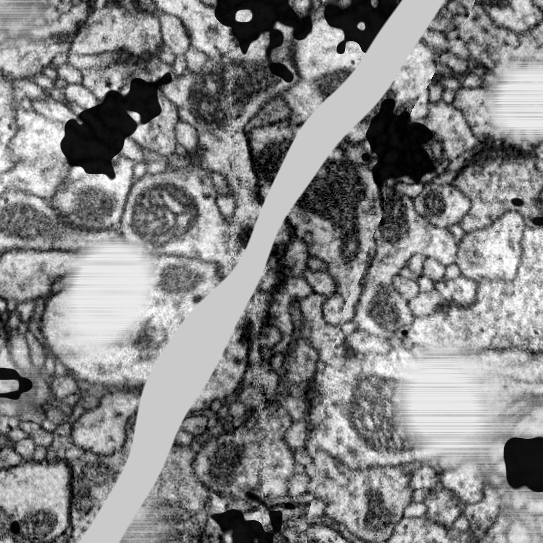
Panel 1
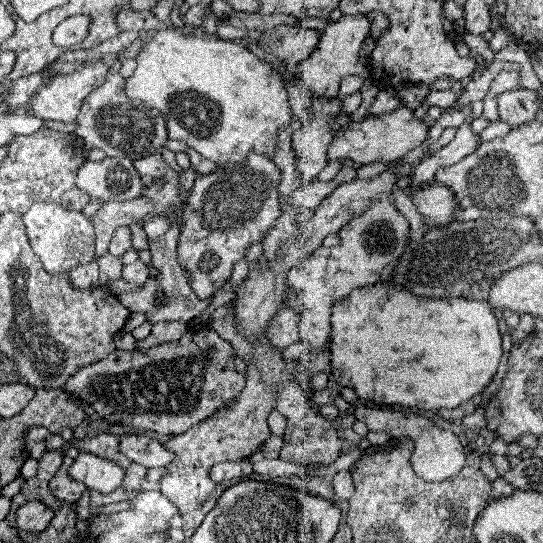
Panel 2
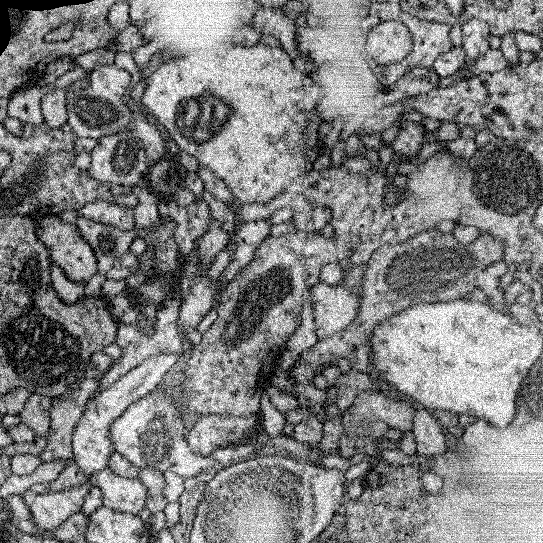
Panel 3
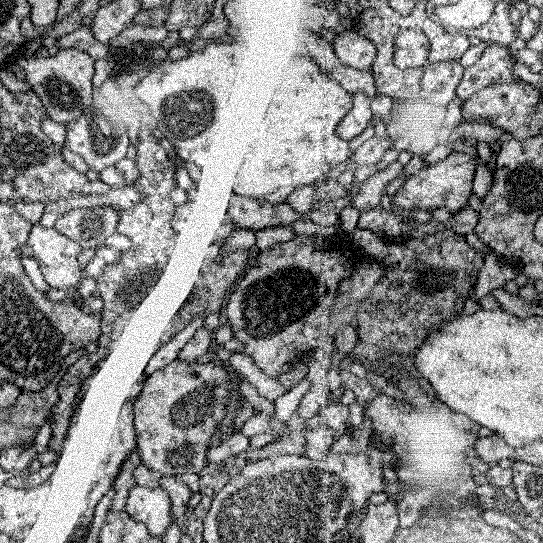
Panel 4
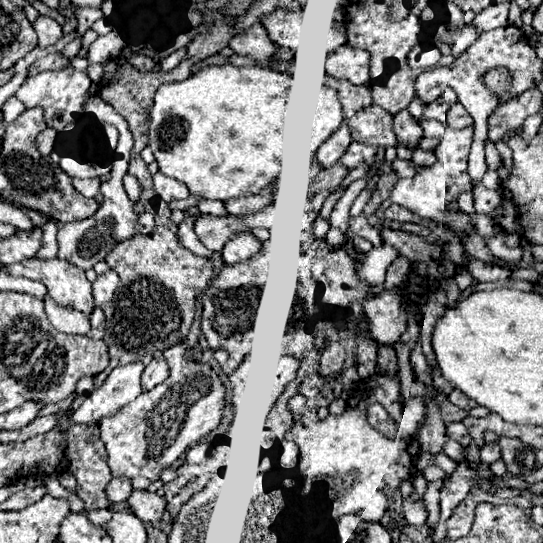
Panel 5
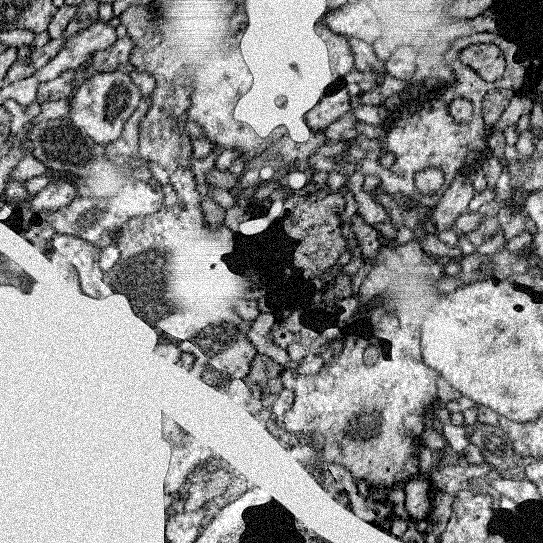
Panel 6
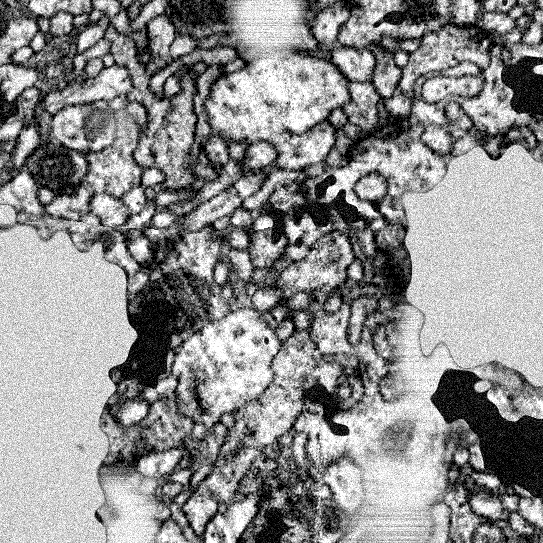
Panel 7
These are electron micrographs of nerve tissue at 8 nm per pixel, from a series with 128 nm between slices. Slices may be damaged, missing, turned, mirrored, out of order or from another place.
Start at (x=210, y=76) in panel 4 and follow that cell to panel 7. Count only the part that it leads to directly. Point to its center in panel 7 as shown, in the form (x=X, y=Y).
(x=283, y=90)

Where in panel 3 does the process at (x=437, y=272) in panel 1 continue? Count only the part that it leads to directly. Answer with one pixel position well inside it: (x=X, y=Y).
(x=106, y=213)

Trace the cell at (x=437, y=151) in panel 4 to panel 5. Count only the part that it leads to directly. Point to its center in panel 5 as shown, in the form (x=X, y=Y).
(x=405, y=169)

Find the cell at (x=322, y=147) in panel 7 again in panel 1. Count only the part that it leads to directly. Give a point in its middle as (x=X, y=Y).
(x=206, y=30)

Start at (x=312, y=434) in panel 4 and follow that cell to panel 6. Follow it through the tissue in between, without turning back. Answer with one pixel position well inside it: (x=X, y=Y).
(x=286, y=399)

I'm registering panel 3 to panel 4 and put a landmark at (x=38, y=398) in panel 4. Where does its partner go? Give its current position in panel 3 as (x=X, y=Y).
(x=55, y=404)

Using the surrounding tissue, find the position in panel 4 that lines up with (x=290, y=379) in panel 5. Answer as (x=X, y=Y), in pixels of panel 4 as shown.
(x=300, y=365)

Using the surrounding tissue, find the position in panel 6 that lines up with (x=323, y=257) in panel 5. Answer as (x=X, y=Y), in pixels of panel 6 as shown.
(x=317, y=213)

